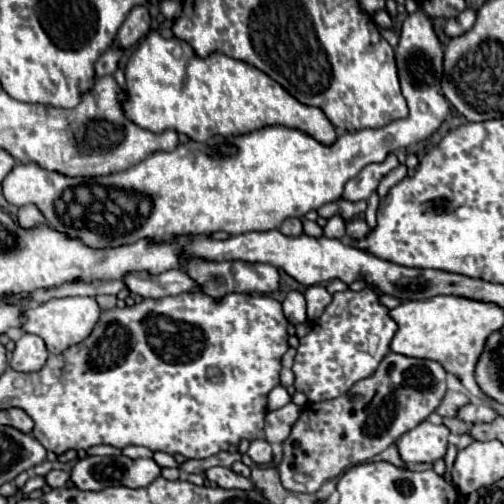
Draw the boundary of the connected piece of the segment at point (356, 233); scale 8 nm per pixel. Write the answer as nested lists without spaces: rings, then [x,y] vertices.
[[[354,219],[354,221],[348,221],[348,223],[346,223],[346,235],[348,235],[348,239],[352,239],[352,241],[366,239],[368,233],[370,233],[370,229],[368,229],[366,221],[362,221],[362,219]]]

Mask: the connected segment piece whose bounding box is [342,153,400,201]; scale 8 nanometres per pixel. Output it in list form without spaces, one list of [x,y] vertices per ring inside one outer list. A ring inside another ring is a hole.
[[[388,153],[388,157],[382,163],[370,163],[370,165],[366,165],[364,169],[360,169],[360,173],[354,179],[350,179],[346,183],[342,197],[348,199],[348,201],[368,199],[376,191],[380,179],[386,173],[390,173],[392,169],[396,169],[398,165],[400,165],[400,161],[398,161],[396,153]]]

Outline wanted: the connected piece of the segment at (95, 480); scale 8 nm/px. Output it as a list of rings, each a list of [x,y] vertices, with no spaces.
[[[84,457],[72,467],[72,483],[78,489],[100,491],[106,487],[148,487],[160,477],[160,467],[154,459],[120,457]]]

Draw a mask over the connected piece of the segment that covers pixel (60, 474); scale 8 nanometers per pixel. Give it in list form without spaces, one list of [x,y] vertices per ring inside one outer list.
[[[50,471],[46,475],[46,483],[50,487],[64,487],[68,481],[70,481],[70,473],[66,473],[66,471]]]

